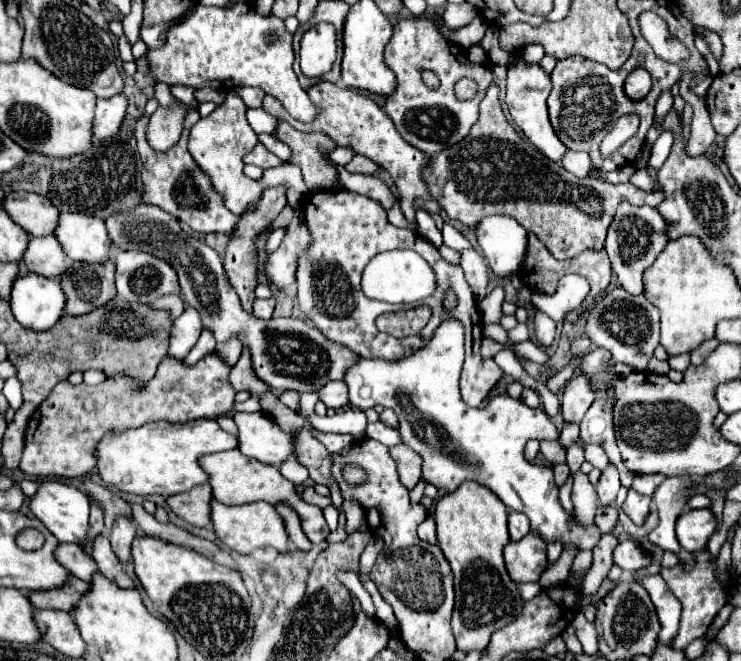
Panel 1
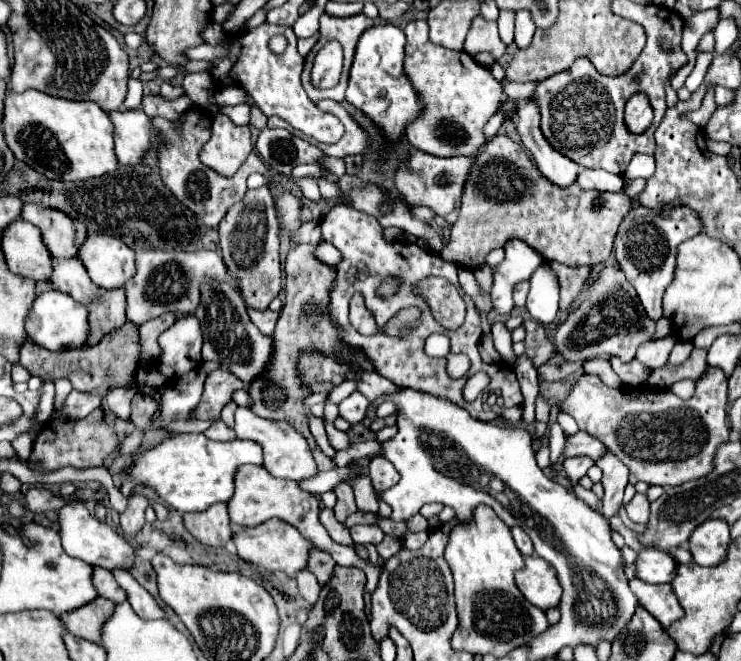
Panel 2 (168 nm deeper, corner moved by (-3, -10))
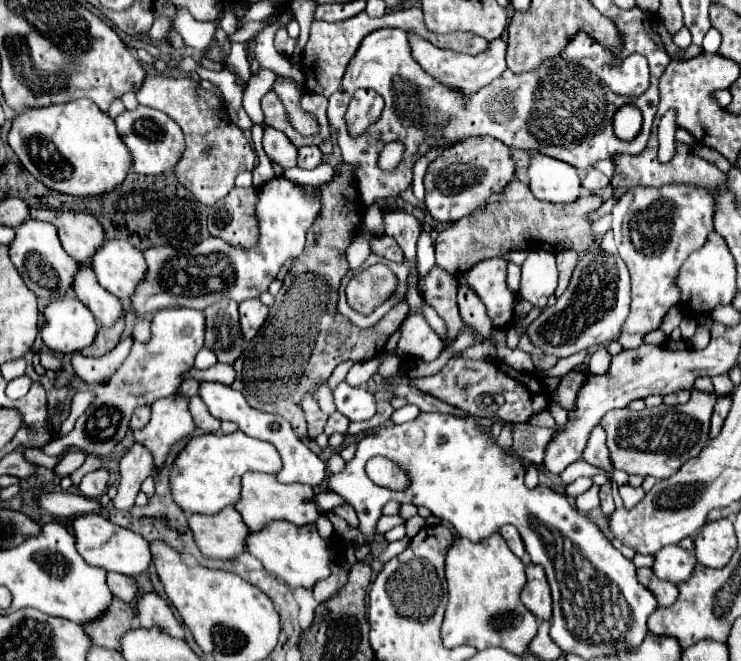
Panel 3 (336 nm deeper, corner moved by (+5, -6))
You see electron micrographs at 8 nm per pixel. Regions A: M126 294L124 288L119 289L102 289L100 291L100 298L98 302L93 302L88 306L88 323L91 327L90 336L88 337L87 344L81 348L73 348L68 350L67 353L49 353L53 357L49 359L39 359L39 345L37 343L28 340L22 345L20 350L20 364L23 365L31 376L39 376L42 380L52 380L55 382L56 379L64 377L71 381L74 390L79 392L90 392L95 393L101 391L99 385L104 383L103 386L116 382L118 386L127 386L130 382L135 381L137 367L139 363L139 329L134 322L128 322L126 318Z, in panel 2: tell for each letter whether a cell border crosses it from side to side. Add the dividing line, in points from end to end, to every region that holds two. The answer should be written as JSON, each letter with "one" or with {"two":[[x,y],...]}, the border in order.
{"A":{"two":[[128,322],[111,330],[97,343],[93,345],[86,344]]}}

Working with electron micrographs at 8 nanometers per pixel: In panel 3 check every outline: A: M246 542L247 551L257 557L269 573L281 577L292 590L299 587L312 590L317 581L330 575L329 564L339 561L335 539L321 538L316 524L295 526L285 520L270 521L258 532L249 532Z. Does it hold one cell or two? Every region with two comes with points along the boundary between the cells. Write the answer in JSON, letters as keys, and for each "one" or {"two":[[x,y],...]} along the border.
{"A":"one"}

